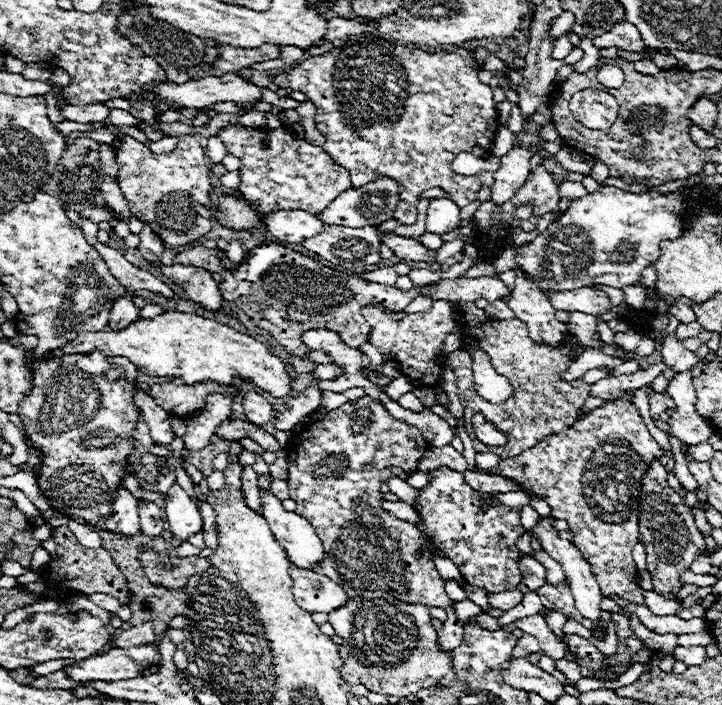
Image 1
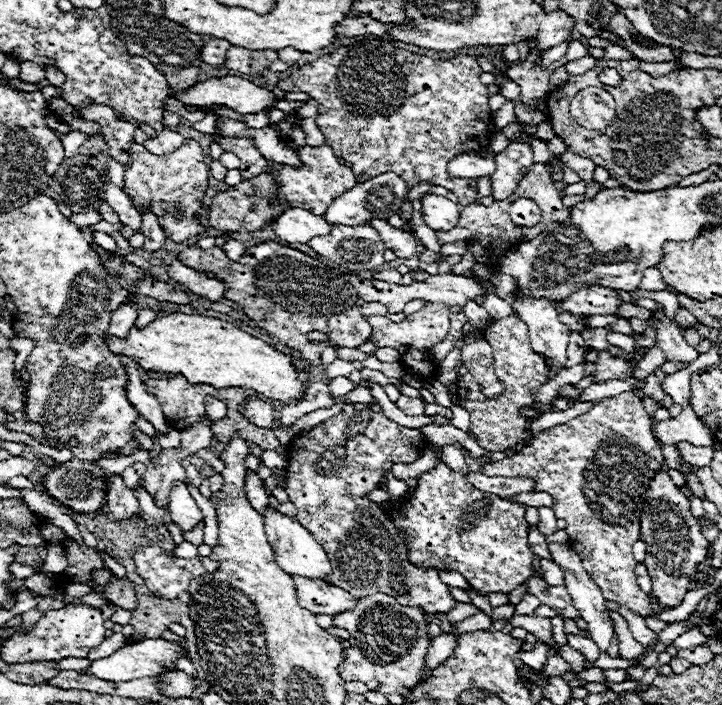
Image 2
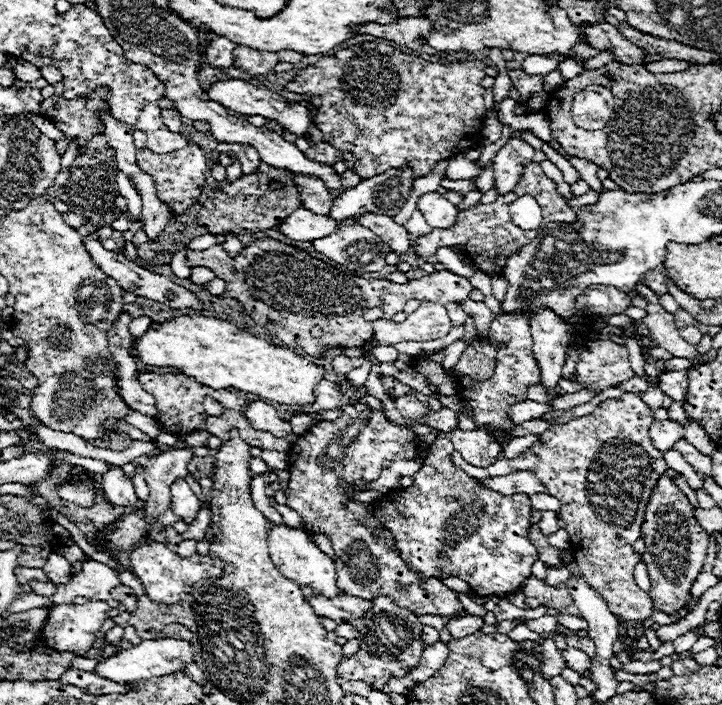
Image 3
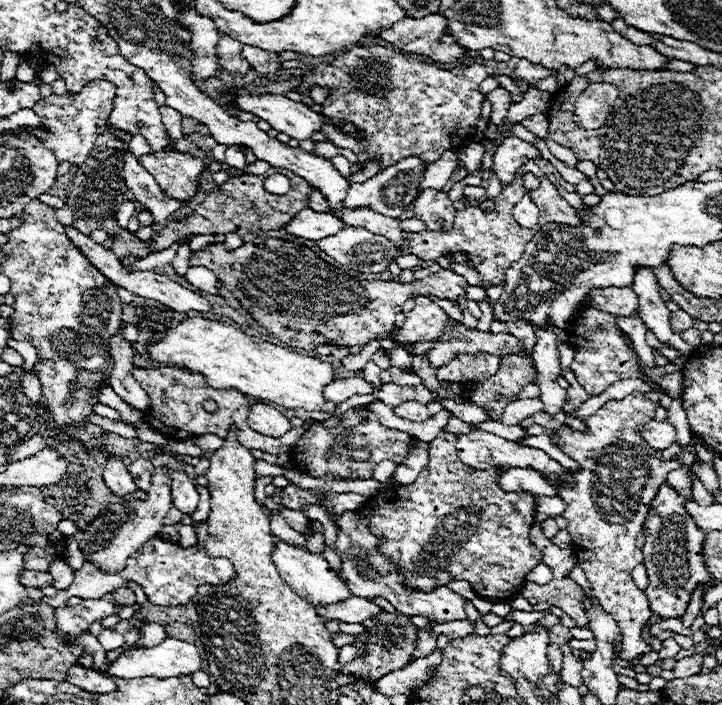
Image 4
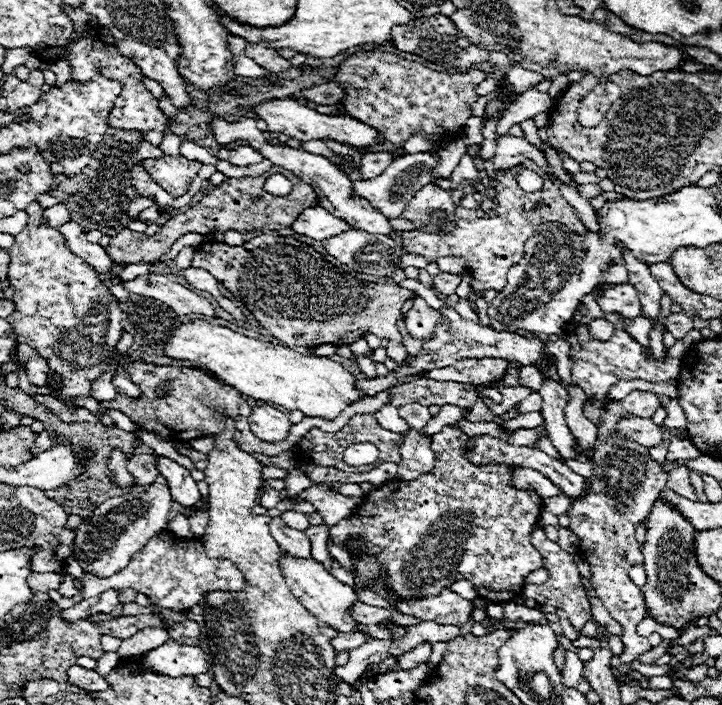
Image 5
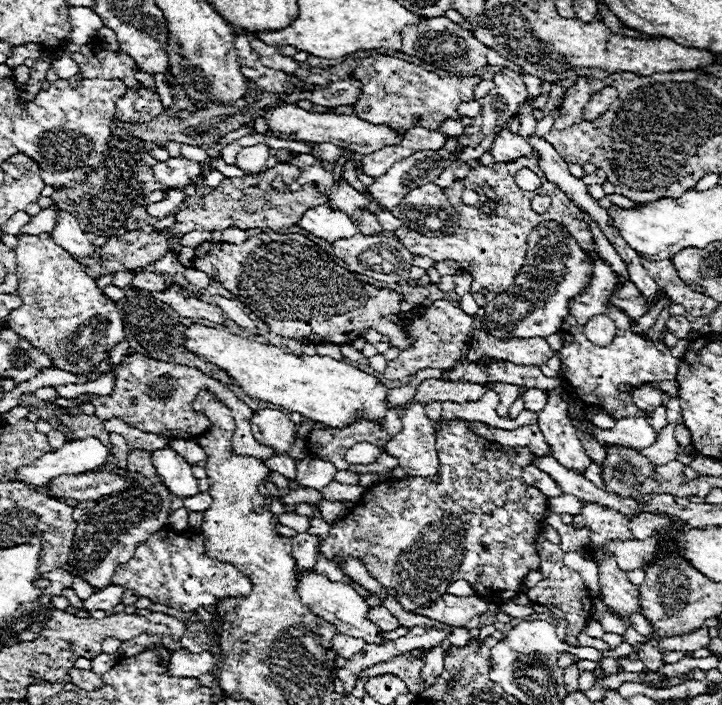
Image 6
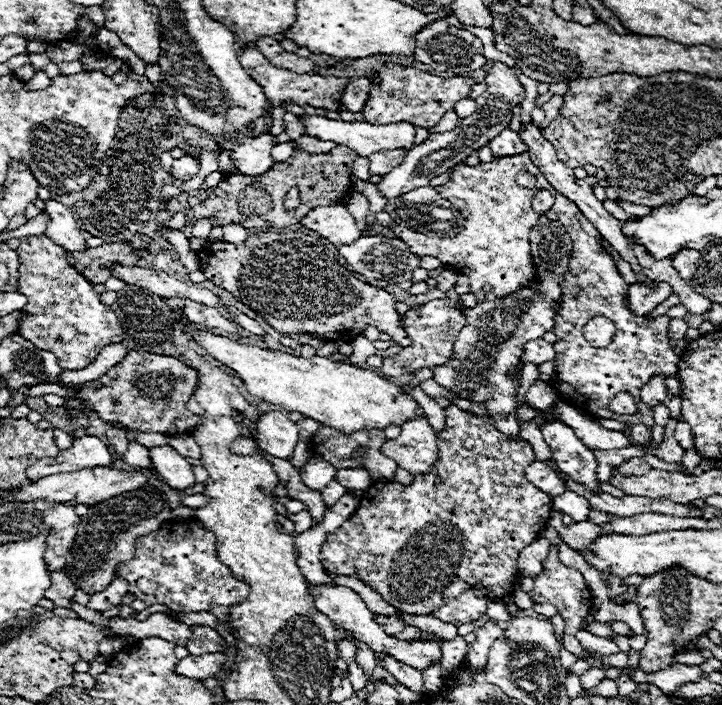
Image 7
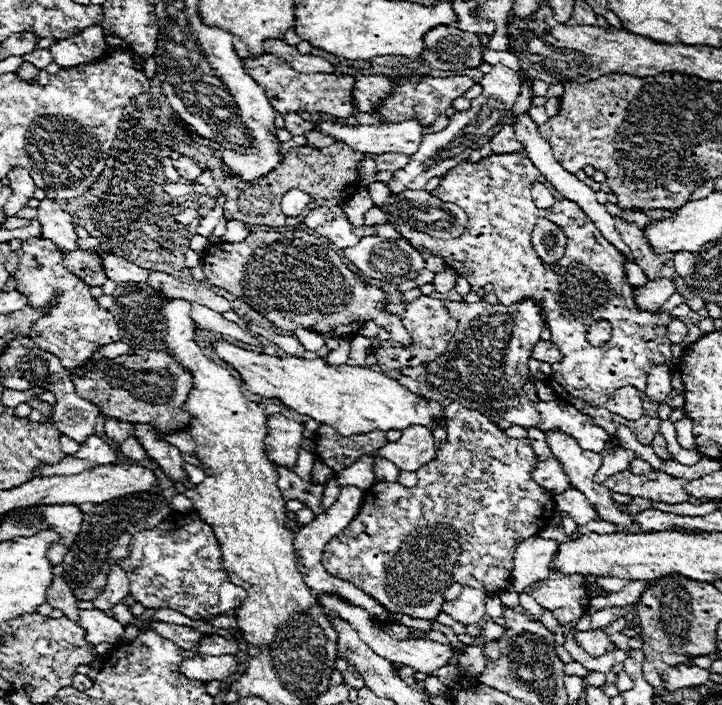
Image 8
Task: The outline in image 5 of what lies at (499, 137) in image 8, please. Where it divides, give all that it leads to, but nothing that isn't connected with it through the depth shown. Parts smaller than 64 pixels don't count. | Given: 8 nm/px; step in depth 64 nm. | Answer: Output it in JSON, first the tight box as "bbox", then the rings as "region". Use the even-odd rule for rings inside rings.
{"bbox":[492,134,550,176],"region":[[[504,134],[496,140],[496,152],[494,152],[494,158],[492,158],[496,168],[506,170],[506,168],[512,168],[516,164],[522,164],[526,158],[534,160],[550,176],[544,154],[540,154],[540,150],[536,146],[532,146],[528,140],[518,138],[518,136],[510,136],[510,134]]]}

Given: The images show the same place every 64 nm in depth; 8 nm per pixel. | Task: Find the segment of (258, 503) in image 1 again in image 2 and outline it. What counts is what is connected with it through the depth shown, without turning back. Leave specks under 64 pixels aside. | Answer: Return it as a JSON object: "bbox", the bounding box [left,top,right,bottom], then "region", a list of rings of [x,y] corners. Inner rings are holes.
{"bbox":[246,472,270,510],"region":[[[248,472],[248,478],[246,478],[246,494],[248,494],[248,500],[252,504],[254,510],[266,510],[268,504],[270,504],[270,496],[266,494],[264,486],[262,486],[262,480],[258,478],[256,472]]]}

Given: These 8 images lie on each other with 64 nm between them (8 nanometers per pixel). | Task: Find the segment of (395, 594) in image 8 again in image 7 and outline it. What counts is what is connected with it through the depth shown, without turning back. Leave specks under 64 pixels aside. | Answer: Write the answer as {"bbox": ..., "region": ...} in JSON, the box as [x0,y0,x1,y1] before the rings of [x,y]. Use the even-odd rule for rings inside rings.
{"bbox":[320,406,552,616],"region":[[[448,406],[446,408],[446,428],[438,436],[436,470],[432,470],[432,474],[414,476],[412,486],[402,486],[398,482],[380,482],[380,480],[376,480],[368,490],[364,490],[356,514],[352,514],[352,518],[348,522],[344,522],[344,526],[340,526],[340,530],[328,534],[328,538],[324,542],[324,550],[320,552],[322,566],[330,574],[342,574],[342,576],[358,578],[368,588],[378,592],[384,602],[388,602],[396,610],[402,610],[402,612],[414,614],[414,616],[430,616],[430,612],[442,604],[444,590],[452,582],[458,582],[458,580],[466,582],[470,588],[482,590],[484,596],[488,596],[488,598],[510,596],[514,592],[514,586],[516,586],[516,580],[518,580],[518,562],[516,562],[518,552],[544,532],[544,528],[548,526],[550,512],[552,512],[552,498],[548,494],[544,494],[542,490],[538,490],[536,486],[532,486],[524,478],[524,468],[526,468],[526,464],[532,464],[532,462],[536,462],[536,458],[534,458],[534,450],[532,450],[532,446],[528,442],[524,442],[524,440],[508,440],[502,432],[498,432],[490,424],[490,420],[486,416],[474,416],[470,412],[460,410],[458,406]]]}

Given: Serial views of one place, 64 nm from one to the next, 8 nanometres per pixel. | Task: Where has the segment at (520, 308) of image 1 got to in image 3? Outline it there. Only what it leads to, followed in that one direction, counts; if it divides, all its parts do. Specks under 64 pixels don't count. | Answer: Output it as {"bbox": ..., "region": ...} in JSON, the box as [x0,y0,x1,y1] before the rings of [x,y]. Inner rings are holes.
{"bbox":[524,308,570,402],"region":[[[542,308],[540,314],[524,312],[530,320],[530,332],[534,338],[532,352],[540,366],[540,384],[552,394],[552,402],[562,396],[558,390],[560,370],[566,362],[566,346],[570,344],[570,328],[552,310]]]}

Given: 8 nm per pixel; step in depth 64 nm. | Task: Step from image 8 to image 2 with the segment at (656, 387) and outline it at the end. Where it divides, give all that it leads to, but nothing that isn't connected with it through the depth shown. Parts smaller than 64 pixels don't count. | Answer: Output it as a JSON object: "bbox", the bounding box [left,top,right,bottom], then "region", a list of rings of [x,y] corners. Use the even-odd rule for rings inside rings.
{"bbox":[442,392,664,618],"region":[[[622,392],[618,396],[604,398],[590,412],[576,416],[566,424],[536,434],[536,438],[520,454],[480,468],[480,472],[486,476],[532,478],[536,482],[536,490],[548,492],[556,500],[554,504],[556,518],[562,518],[568,524],[566,532],[570,536],[572,550],[580,554],[584,570],[588,570],[588,576],[596,582],[596,586],[600,586],[604,598],[620,606],[626,606],[632,614],[644,618],[652,616],[654,612],[650,606],[650,596],[642,592],[636,584],[634,576],[636,560],[632,556],[632,544],[640,540],[640,518],[644,508],[644,494],[648,492],[648,482],[652,480],[652,474],[656,474],[656,470],[660,470],[664,464],[662,450],[656,444],[650,426],[652,416],[644,410],[642,400],[634,392]],[[446,446],[442,452],[444,452],[444,454],[442,454],[444,462],[446,462],[452,470],[463,474],[468,474],[468,472],[470,472],[462,450],[458,450],[458,448],[454,448],[454,446]]]}

